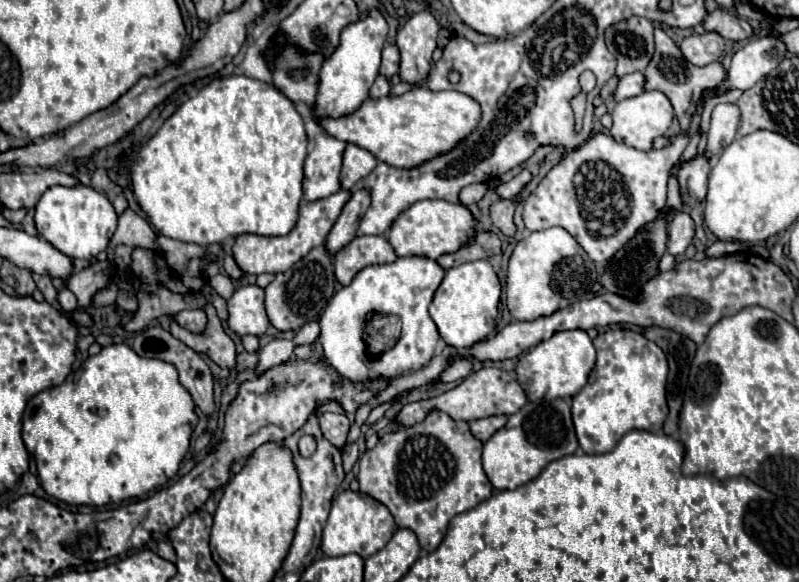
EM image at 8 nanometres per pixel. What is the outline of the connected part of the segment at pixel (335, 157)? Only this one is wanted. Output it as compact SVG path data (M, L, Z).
M313 124L311 150L305 160L305 200L327 198L341 190L339 172L345 146L345 142L329 136L321 126Z

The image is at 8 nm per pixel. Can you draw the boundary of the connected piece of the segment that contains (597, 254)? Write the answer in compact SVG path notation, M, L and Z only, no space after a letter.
M713 88L707 90L703 94L703 98L697 104L697 110L691 118L691 126L683 132L679 132L675 136L675 142L667 144L661 150L635 150L629 148L627 144L619 144L615 142L611 136L607 134L593 134L583 146L569 150L547 174L545 178L535 186L535 190L527 196L525 206L523 206L523 224L527 230L535 232L535 230L545 230L551 226L561 226L565 228L581 246L583 250L589 254L589 258L593 262L605 262L609 260L617 250L621 250L643 226L647 226L649 222L653 222L661 208L665 206L667 200L667 178L669 178L669 170L671 166L681 158L683 150L687 148L689 140L699 132L701 126L701 114L705 104L713 98L713 96L723 96L727 90L725 88Z

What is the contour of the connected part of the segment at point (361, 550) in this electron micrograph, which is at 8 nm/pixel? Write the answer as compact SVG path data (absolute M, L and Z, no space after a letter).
M343 490L335 496L331 504L331 512L321 536L321 550L327 556L343 556L343 554L359 554L361 558L369 558L379 552L395 534L397 526L391 512L377 500L373 504L361 494L353 490Z

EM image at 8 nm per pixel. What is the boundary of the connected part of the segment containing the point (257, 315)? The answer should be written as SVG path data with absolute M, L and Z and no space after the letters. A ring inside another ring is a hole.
M255 284L237 288L235 294L227 300L227 310L227 324L239 336L261 336L269 326L263 306L263 288L257 288Z

